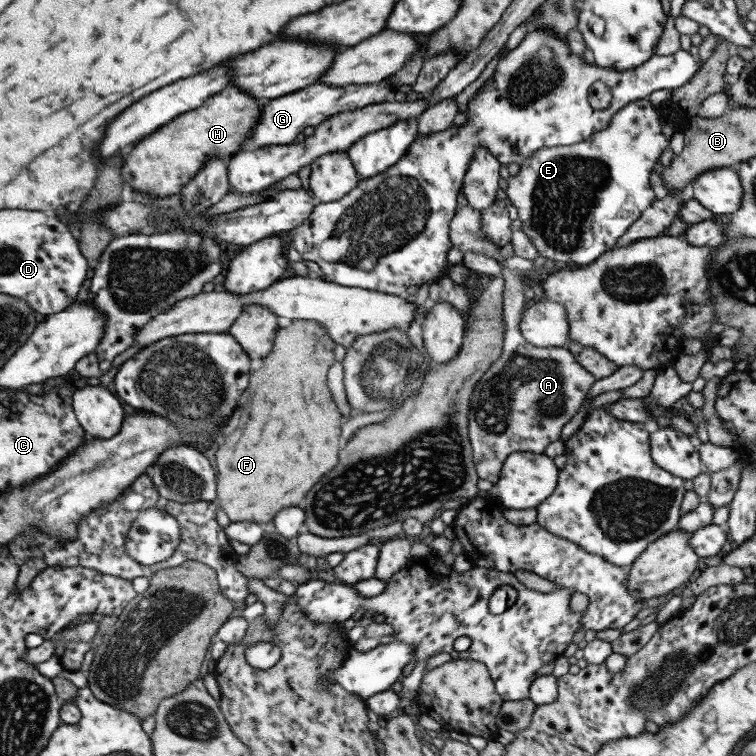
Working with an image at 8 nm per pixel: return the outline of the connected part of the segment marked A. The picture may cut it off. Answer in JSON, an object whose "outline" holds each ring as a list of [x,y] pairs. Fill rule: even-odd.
{"outline":[[[504,267],[500,276],[504,278],[503,290],[503,320],[506,332],[503,338],[502,354],[484,371],[482,378],[473,390],[469,419],[469,439],[471,442],[473,461],[477,475],[494,485],[498,482],[499,474],[506,457],[513,452],[534,452],[542,454],[545,448],[561,438],[564,425],[580,410],[587,398],[596,377],[576,362],[576,357],[566,348],[552,347],[551,349],[534,346],[521,333],[519,322],[530,297],[518,276],[520,271]]]}

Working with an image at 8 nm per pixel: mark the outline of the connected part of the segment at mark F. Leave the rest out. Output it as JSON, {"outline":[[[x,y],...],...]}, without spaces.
{"outline":[[[292,321],[289,326],[279,327],[274,335],[274,346],[272,350],[263,357],[263,364],[260,369],[256,370],[249,376],[248,400],[246,404],[240,408],[240,418],[238,422],[228,430],[224,444],[218,448],[216,452],[216,468],[217,473],[217,496],[216,504],[218,508],[222,509],[230,518],[230,522],[252,522],[258,524],[265,524],[274,522],[274,516],[283,509],[290,508],[290,506],[301,506],[300,502],[304,501],[304,496],[308,494],[308,490],[316,485],[316,482],[338,464],[339,454],[338,446],[340,446],[341,426],[344,423],[343,416],[339,412],[339,408],[332,402],[330,396],[330,389],[327,383],[327,376],[330,367],[335,363],[334,359],[335,342],[328,334],[328,331],[316,321]]]}

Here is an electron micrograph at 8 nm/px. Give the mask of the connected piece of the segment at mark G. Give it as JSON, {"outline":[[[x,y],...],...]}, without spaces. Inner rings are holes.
{"outline":[[[389,78],[381,82],[368,85],[330,86],[316,84],[286,94],[280,98],[273,98],[264,102],[257,127],[254,127],[252,137],[246,141],[242,150],[256,150],[272,145],[288,145],[296,142],[296,138],[307,126],[318,126],[324,119],[332,115],[364,108],[370,104],[389,100],[397,92],[394,83]]]}

